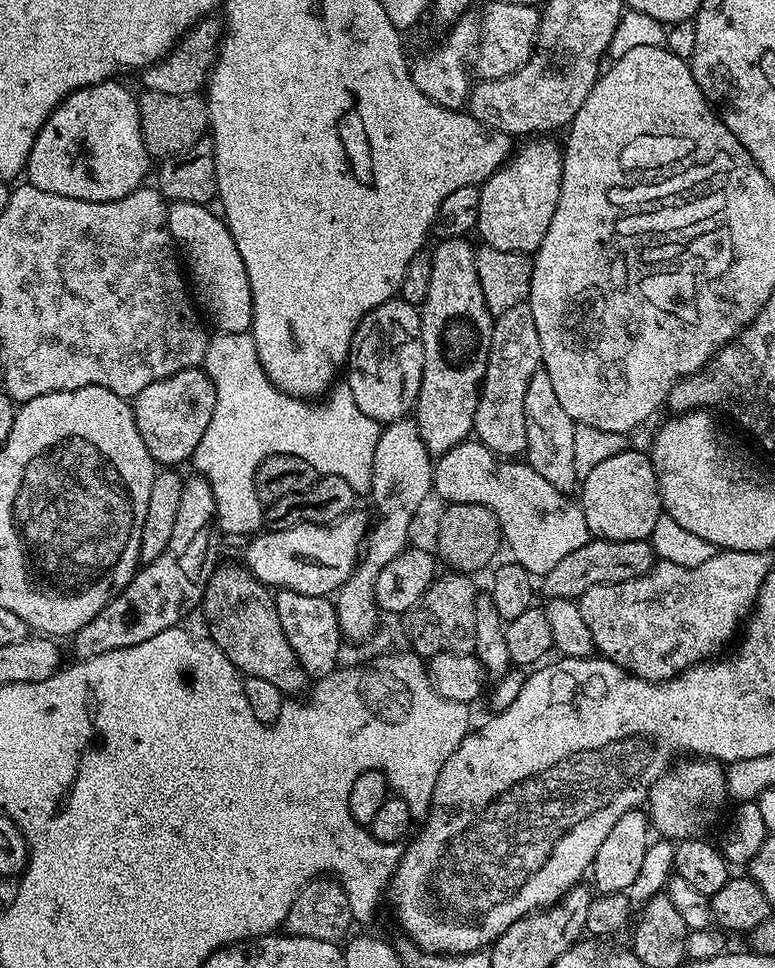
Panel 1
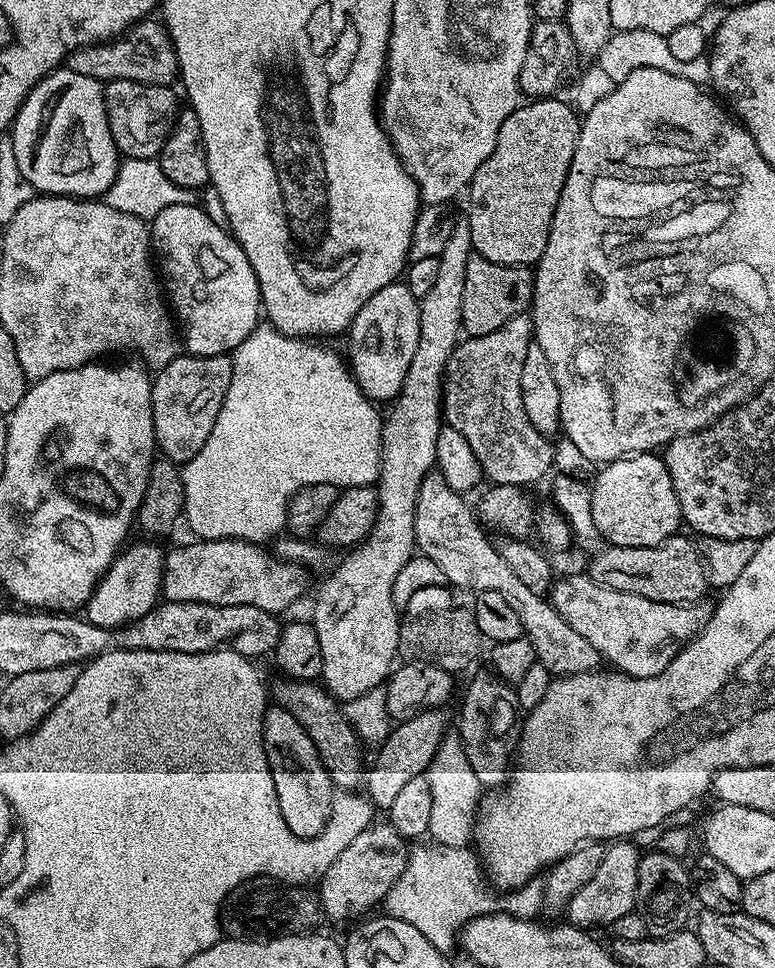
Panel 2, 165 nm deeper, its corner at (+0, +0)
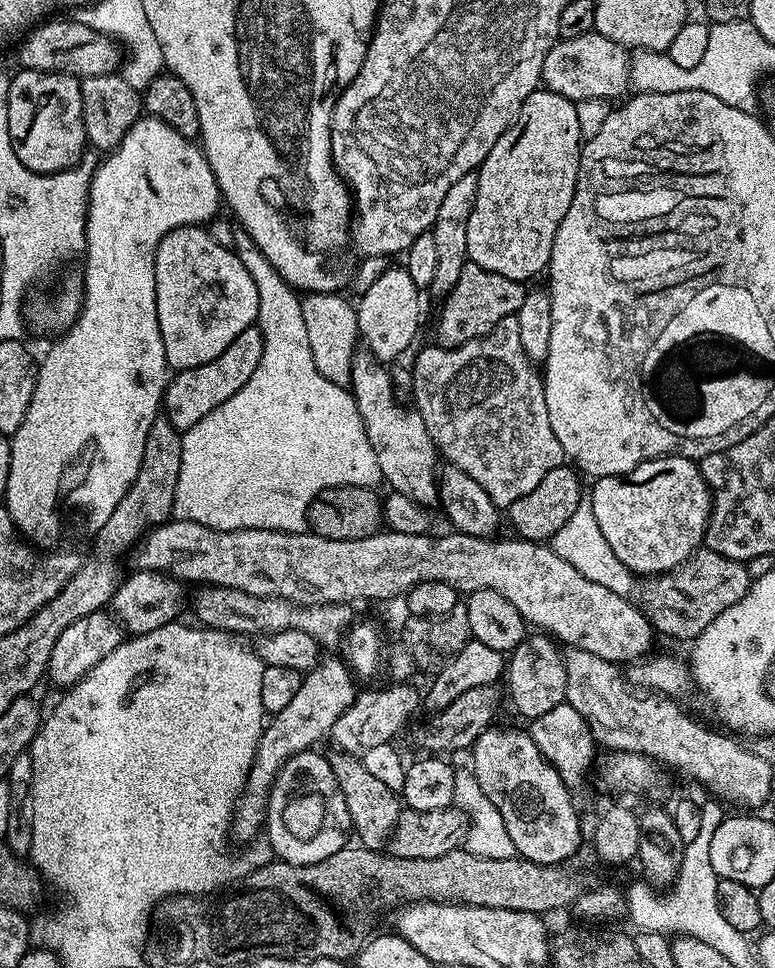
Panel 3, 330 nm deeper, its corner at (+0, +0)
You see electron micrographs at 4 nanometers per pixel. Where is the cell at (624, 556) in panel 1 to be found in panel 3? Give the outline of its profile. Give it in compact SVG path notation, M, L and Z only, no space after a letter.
M704 546L674 570L647 577L641 583L644 585L638 588L639 603L659 635L661 632L676 640L692 642L702 634L702 630L706 630L706 626L710 626L710 622L714 622L714 618L718 618L718 614L722 614L722 610L730 610L730 606L744 597L749 583L747 567L741 561L726 558Z

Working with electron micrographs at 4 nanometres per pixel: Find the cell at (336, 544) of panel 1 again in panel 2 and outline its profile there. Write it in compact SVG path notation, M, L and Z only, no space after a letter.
M201 540L169 551L164 558L164 600L206 602L210 606L258 606L281 614L304 592L308 576L301 565L285 560L251 540Z

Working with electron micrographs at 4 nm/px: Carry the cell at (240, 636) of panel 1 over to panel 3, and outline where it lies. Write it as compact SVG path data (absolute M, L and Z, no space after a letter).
M333 751L328 756L330 766L334 770L334 778L338 778L338 786L342 790L342 798L346 798L346 810L350 810L352 832L365 848L383 849L389 843L396 830L396 823L402 811L402 800L397 792L390 790L386 782L369 774L359 755Z

